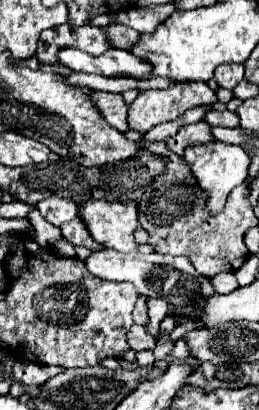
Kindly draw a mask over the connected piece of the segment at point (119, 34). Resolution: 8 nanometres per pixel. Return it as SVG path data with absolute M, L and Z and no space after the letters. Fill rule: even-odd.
M111 22L105 27L113 48L128 50L136 44L140 33L125 25Z

